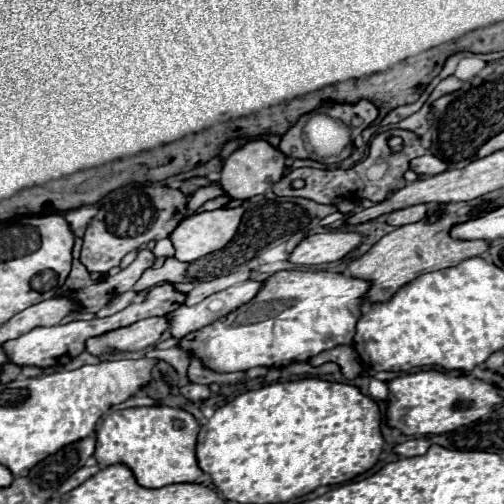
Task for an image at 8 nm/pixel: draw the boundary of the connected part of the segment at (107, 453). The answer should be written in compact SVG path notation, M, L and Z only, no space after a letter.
M145 406L111 410L103 416L97 428L95 460L99 468L111 464L127 464L137 482L145 488L161 488L179 482L197 482L203 470L195 458L195 442L199 434L199 422L183 408L171 406Z

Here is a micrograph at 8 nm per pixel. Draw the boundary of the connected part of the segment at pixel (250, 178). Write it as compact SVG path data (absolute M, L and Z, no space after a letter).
M249 140L245 146L237 148L225 160L219 184L225 190L225 194L229 194L233 200L247 200L251 196L257 196L269 190L271 184L281 180L283 172L285 172L285 154L281 150L273 148L265 140Z

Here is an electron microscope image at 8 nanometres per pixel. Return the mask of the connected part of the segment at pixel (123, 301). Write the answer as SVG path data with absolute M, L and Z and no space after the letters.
M133 290L113 296L113 298L109 300L109 304L107 304L105 308L101 308L101 310L99 310L99 314L97 314L97 316L99 316L99 318L103 318L103 316L111 316L111 314L115 314L115 312L123 310L127 304L131 304L131 302L133 302L133 298L135 298L135 296L137 296L137 294L135 294Z

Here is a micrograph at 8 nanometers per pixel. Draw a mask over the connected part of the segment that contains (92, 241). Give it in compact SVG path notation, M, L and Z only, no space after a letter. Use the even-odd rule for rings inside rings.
M129 184L111 194L107 194L99 202L99 212L89 222L85 236L83 236L83 250L81 250L81 264L89 272L107 274L111 268L119 266L121 258L131 250L141 248L149 240L167 238L173 228L181 222L187 214L187 196L179 190L171 190L161 184ZM173 212L179 212L173 216Z

